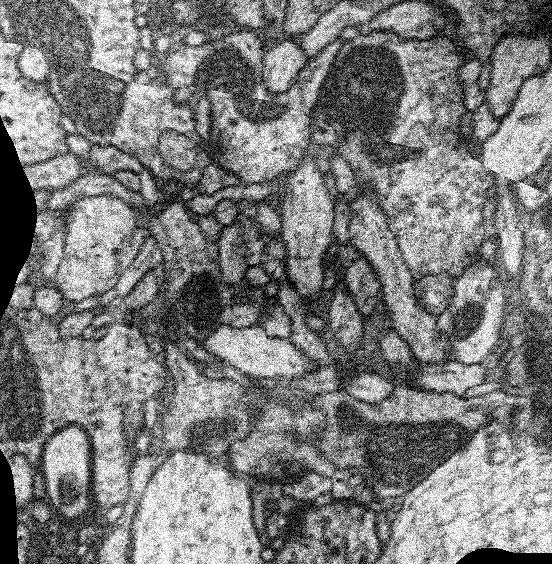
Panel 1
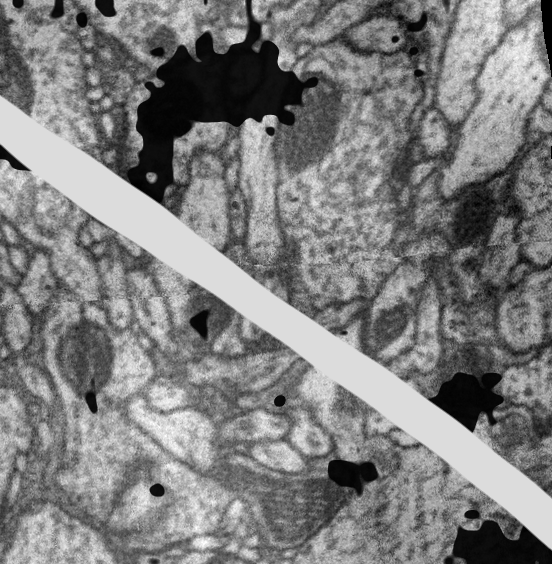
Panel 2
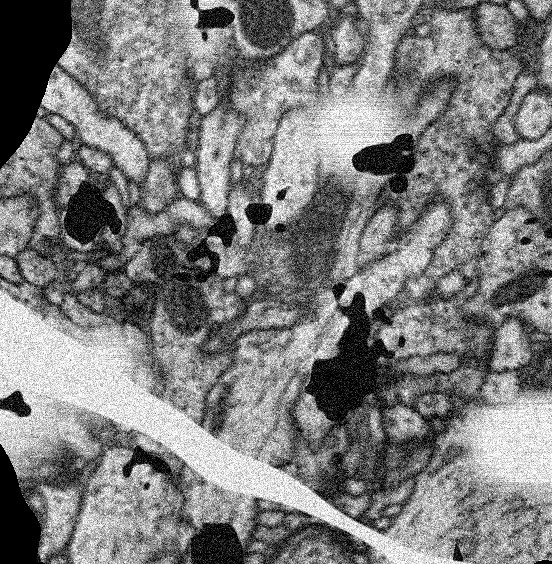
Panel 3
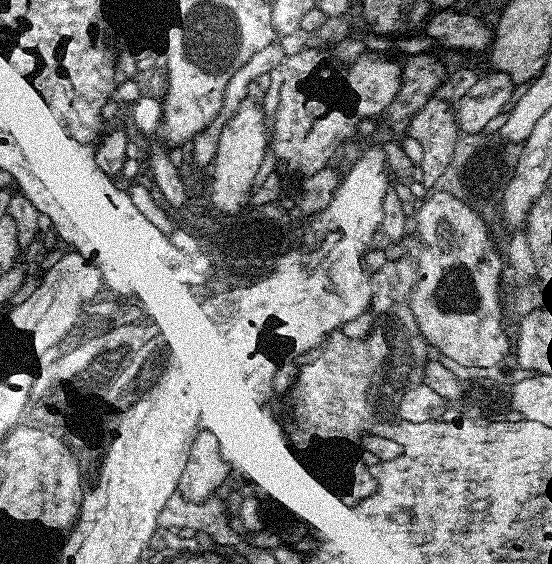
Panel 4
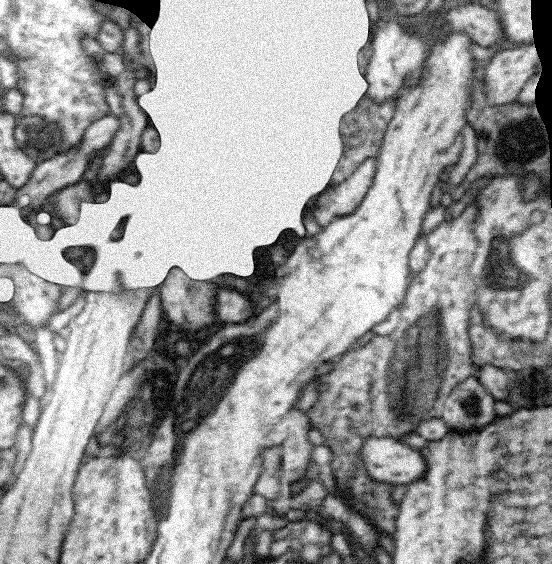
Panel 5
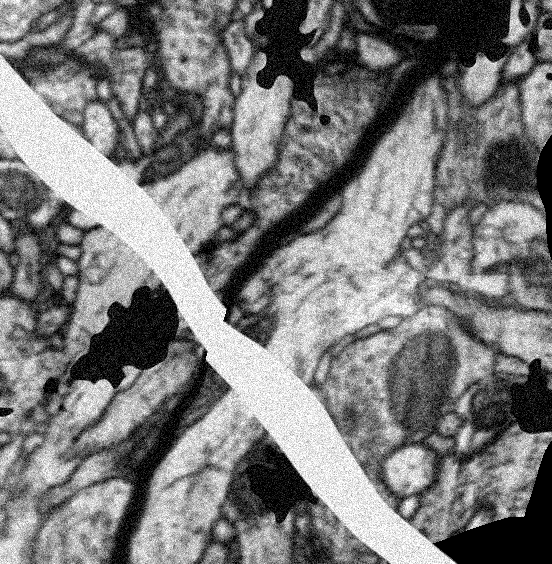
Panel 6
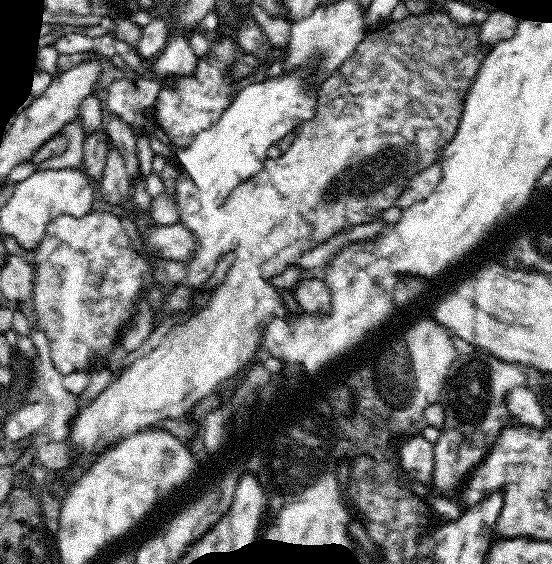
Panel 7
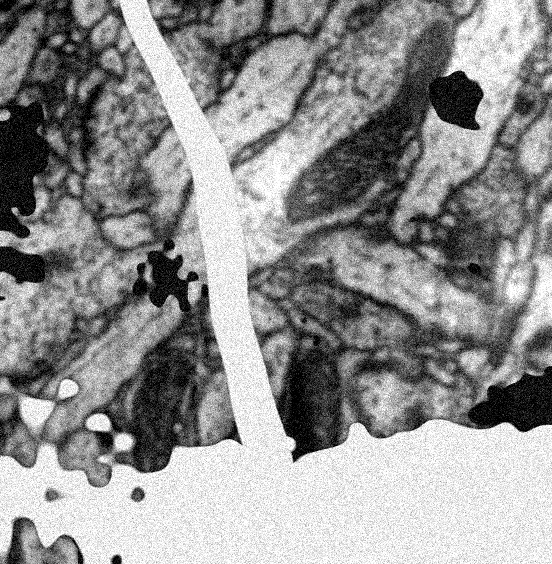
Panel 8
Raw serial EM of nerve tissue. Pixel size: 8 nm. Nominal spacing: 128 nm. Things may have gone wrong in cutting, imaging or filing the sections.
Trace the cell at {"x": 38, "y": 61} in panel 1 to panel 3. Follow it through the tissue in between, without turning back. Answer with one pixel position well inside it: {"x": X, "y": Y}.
{"x": 56, "y": 93}

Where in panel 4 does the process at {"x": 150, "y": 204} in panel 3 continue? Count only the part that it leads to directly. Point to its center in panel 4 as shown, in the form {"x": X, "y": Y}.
{"x": 112, "y": 155}

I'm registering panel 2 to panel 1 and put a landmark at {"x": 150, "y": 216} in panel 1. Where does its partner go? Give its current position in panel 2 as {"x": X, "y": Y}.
{"x": 22, "y": 274}

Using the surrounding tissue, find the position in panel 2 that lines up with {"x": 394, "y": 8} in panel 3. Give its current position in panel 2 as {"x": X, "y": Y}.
{"x": 296, "y": 17}

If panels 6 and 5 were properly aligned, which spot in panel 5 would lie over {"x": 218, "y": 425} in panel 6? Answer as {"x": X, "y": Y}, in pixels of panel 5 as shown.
{"x": 235, "y": 417}

